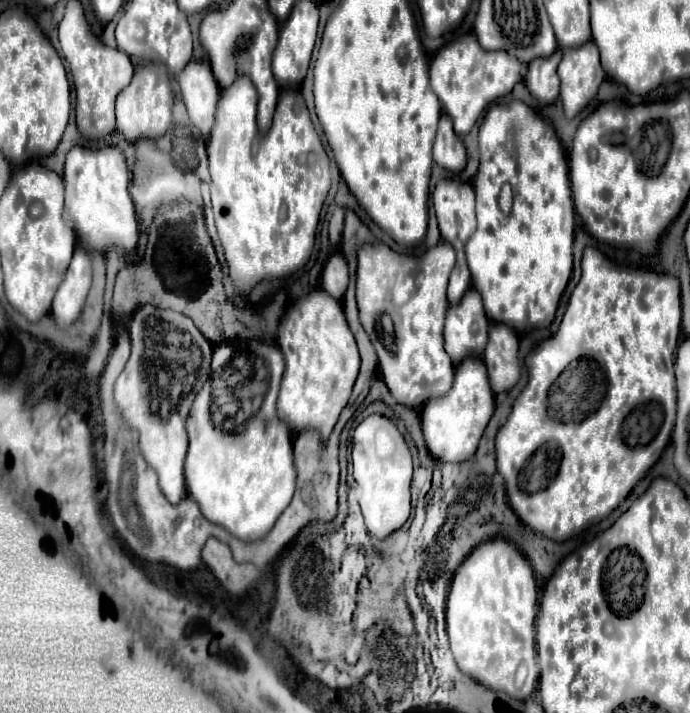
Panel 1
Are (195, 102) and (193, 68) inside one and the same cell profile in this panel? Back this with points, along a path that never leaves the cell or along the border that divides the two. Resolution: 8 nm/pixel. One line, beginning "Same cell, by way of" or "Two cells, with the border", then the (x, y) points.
Same cell, by way of (188, 85)

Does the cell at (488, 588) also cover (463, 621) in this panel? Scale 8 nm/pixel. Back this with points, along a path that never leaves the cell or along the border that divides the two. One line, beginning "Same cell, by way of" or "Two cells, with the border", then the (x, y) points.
Same cell, by way of (484, 610)

